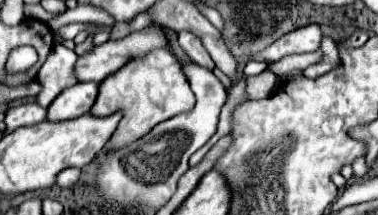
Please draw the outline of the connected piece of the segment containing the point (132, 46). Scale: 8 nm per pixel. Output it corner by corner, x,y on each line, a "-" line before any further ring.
146,27
144,31
130,33
128,37
120,39
120,41
108,41
100,47
90,49
82,57
78,57
78,61
74,65
74,77
78,81
100,83
110,73
118,71
132,57
144,55
150,49
156,49
156,47
166,47
168,49
168,41
166,41
162,31

